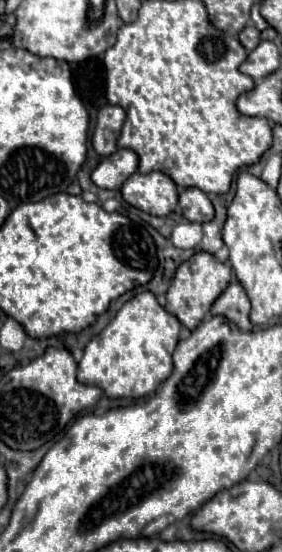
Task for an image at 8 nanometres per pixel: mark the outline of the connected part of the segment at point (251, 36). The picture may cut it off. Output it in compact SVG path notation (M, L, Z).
M247 24L241 32L239 32L239 42L243 44L243 48L247 50L247 52L251 52L257 44L259 44L259 30L253 26L253 24Z

